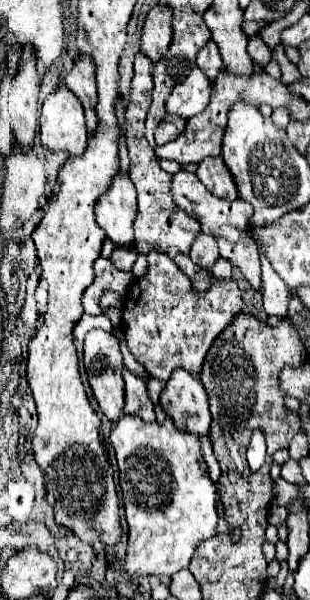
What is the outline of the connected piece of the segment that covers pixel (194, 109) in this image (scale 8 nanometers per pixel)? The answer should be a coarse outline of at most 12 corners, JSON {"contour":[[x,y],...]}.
{"contour":[[194,67],[168,95],[166,111],[194,117],[206,109],[212,87]]}

